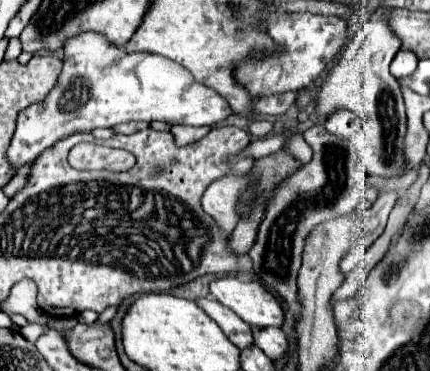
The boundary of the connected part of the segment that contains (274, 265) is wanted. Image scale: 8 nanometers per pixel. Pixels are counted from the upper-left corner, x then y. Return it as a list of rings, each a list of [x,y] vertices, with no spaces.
[[[312,125],[306,129],[304,139],[312,147],[314,157],[308,165],[300,167],[300,171],[296,171],[296,175],[280,187],[280,191],[276,191],[276,199],[268,205],[268,211],[258,227],[256,243],[250,249],[254,271],[260,281],[276,289],[290,305],[296,301],[296,279],[308,231],[322,221],[334,219],[336,215],[352,213],[362,201],[368,177],[368,173],[358,165],[356,155],[344,147],[340,137],[330,135],[324,125]]]

